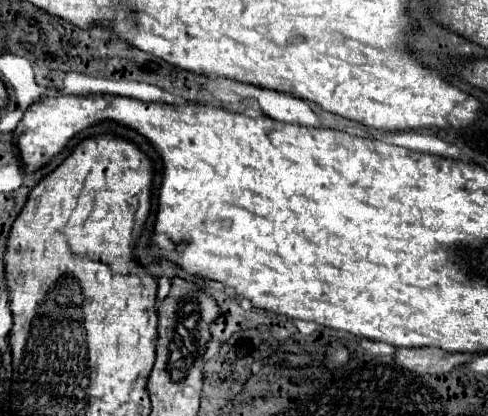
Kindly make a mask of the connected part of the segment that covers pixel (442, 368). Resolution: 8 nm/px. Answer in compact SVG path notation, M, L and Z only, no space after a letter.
M396 348L394 362L418 374L446 374L472 358L472 354L442 352L438 348Z

